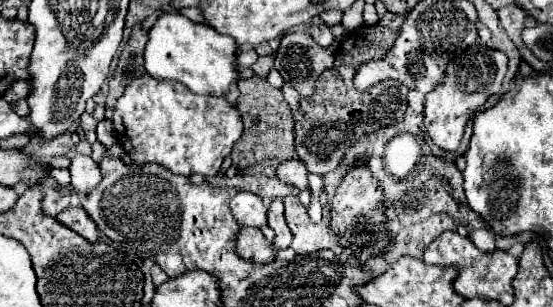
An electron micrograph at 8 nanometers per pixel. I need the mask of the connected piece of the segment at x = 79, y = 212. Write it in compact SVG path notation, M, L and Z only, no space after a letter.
M78 204L68 206L66 210L62 210L54 220L60 222L62 226L74 230L76 234L86 238L88 242L98 240L98 228L94 226L94 222L90 222L90 218L86 218L86 210L82 210Z

